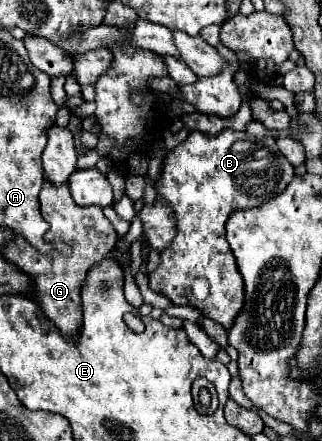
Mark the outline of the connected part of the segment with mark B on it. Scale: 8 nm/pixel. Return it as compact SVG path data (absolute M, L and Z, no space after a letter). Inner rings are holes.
M224 129L218 135L190 131L190 135L162 161L162 169L156 181L158 199L168 203L176 217L176 239L162 249L160 265L154 273L150 273L150 289L166 295L174 305L190 305L202 311L204 317L216 321L224 329L234 325L238 311L242 311L244 291L242 291L242 275L238 275L238 265L234 263L234 255L226 243L225 224L228 215L236 209L256 207L278 193L282 193L294 177L294 167L288 159L278 151L276 141L272 137L254 137L246 135L246 131Z

